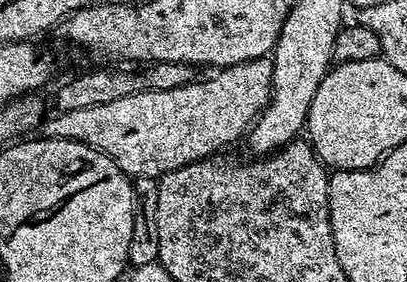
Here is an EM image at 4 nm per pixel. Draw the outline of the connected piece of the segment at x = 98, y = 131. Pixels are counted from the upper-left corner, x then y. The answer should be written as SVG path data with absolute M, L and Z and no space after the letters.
M270 57L249 60L241 64L225 66L214 71L212 78L196 80L181 88L168 90L142 90L110 104L97 104L97 108L77 108L73 112L60 110L52 113L42 123L41 134L45 138L60 138L70 142L80 142L105 156L109 156L132 179L160 179L164 174L185 164L199 162L203 158L218 155L222 146L244 137L251 128L251 123L263 113L271 102L273 88L273 61Z

